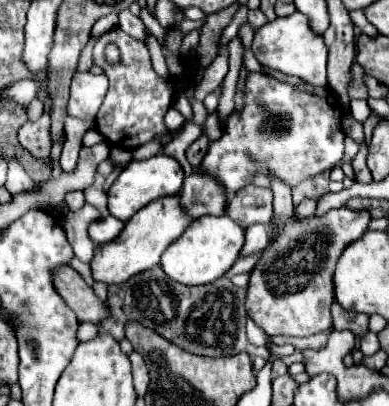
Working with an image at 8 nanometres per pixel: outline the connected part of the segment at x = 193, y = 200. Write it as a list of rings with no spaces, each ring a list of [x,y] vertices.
[[[199,172],[185,178],[179,202],[191,218],[201,218],[207,214],[223,216],[227,204],[221,184],[217,184],[213,176],[203,176]]]

